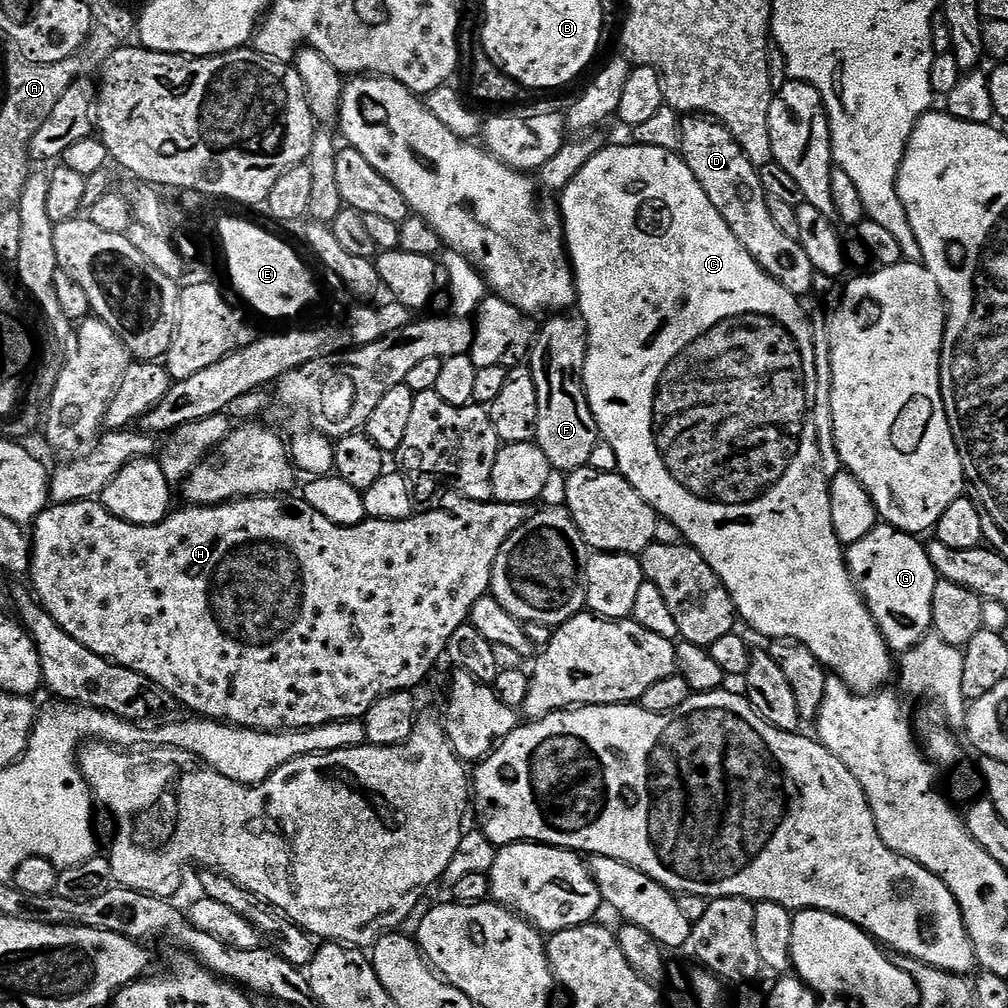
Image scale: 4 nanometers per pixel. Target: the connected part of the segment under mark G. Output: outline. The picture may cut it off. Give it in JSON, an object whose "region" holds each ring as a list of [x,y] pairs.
{"region":[[[880,522],[877,523],[874,530],[870,530],[870,534],[858,538],[858,542],[849,544],[846,548],[848,570],[852,573],[852,578],[859,588],[861,596],[867,602],[870,614],[879,626],[884,641],[896,654],[909,652],[923,636],[929,635],[930,629],[933,627],[932,603],[938,577],[936,567],[928,557],[927,547],[916,540],[919,539],[913,533],[903,532],[901,528],[894,528],[890,524]]]}

